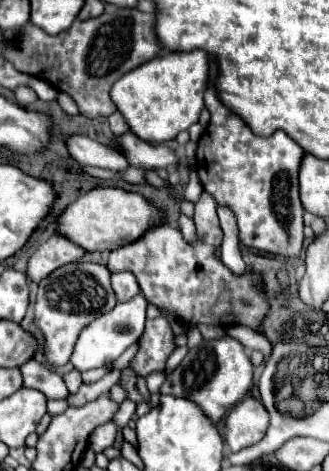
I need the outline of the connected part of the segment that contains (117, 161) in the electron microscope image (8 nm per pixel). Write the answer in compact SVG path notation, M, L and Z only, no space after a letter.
M72 135L66 139L66 147L70 151L70 155L82 163L82 165L90 165L90 167L100 167L100 169L110 169L110 171L126 171L130 167L128 159L116 151L110 145L98 143L86 135Z

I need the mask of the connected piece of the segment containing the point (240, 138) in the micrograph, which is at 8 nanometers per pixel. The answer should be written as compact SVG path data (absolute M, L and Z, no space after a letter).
M214 89L204 93L212 125L206 127L198 143L198 175L202 187L212 193L218 205L228 205L236 213L240 241L282 257L298 257L304 243L302 203L298 197L298 167L304 155L292 137L278 131L270 137L258 137L246 129L242 117L234 117L214 97Z

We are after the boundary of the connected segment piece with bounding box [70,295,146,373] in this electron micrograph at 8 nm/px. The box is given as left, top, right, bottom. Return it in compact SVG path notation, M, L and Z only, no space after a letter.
M136 295L134 299L126 303L116 303L116 307L110 313L104 313L102 317L94 319L86 329L82 329L74 353L70 357L70 363L76 371L88 371L96 367L104 367L114 363L130 345L138 341L138 337L144 331L144 321L146 321L146 299L142 295Z

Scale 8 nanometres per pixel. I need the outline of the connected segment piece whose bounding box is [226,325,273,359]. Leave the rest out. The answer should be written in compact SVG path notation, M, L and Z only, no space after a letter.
M230 325L226 331L229 336L240 341L245 349L257 349L263 353L265 359L270 356L273 346L262 334L243 325Z

